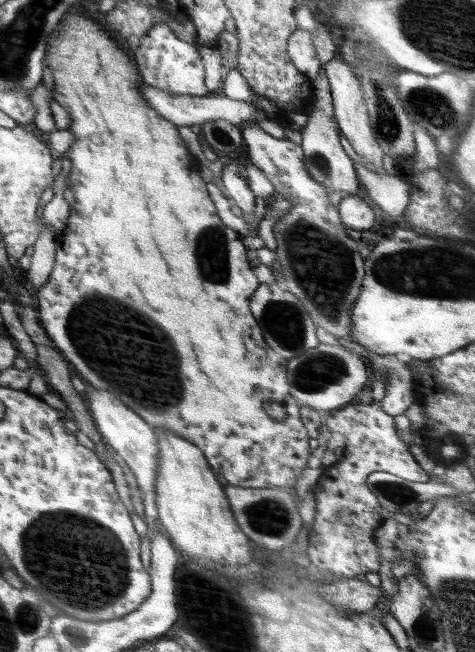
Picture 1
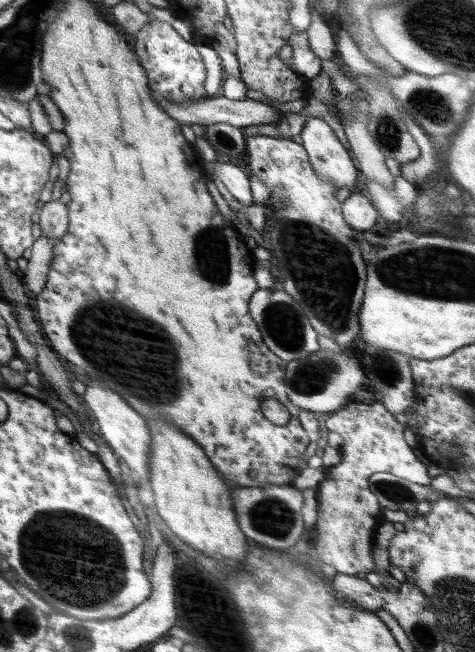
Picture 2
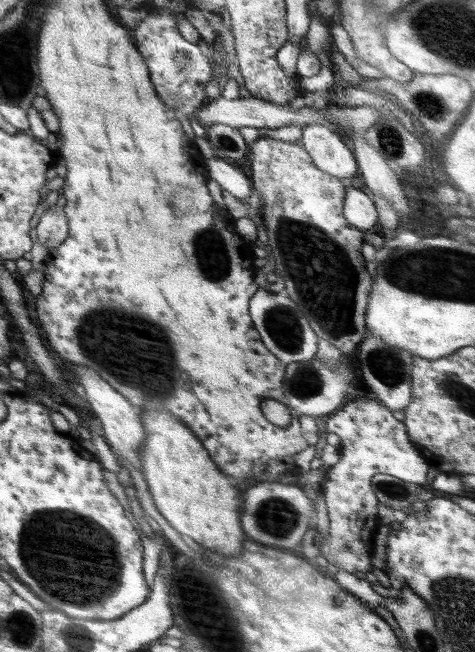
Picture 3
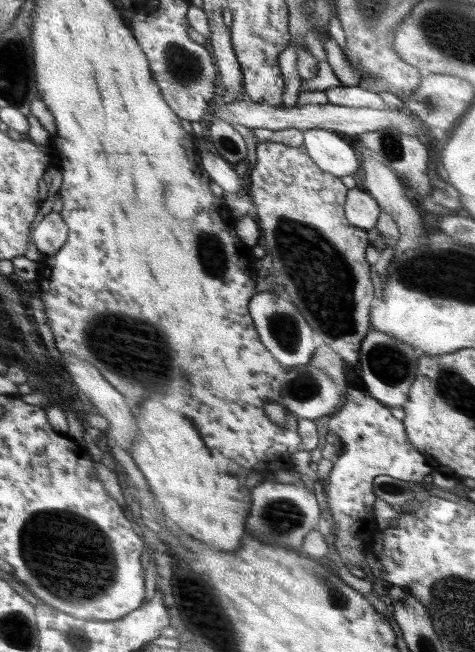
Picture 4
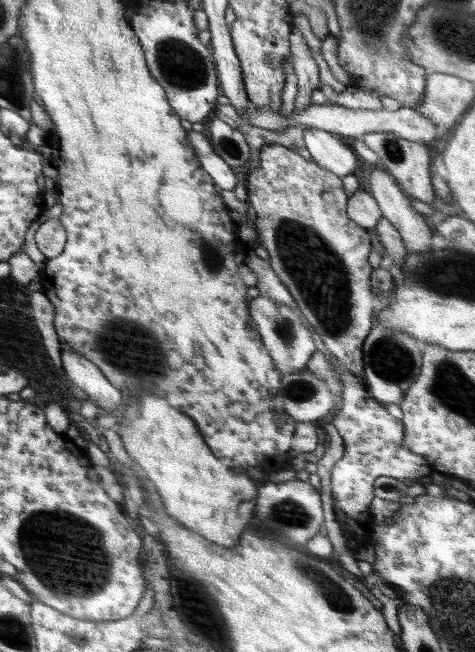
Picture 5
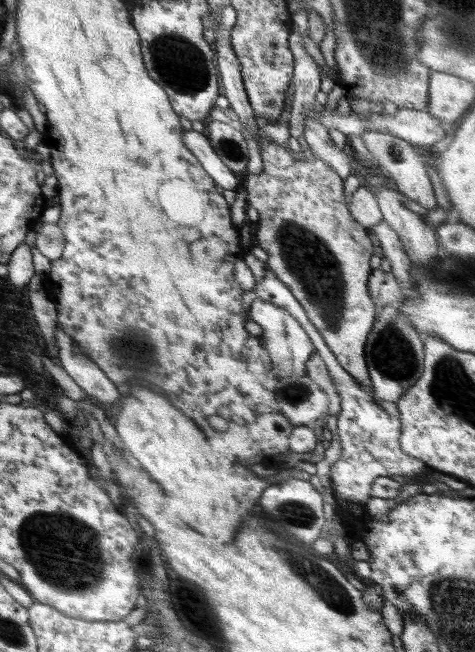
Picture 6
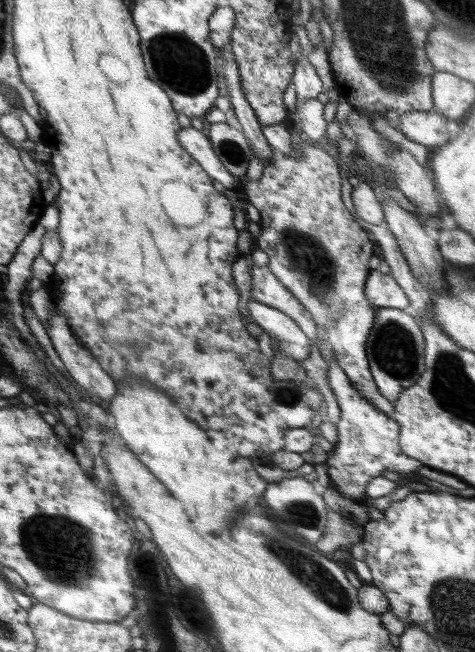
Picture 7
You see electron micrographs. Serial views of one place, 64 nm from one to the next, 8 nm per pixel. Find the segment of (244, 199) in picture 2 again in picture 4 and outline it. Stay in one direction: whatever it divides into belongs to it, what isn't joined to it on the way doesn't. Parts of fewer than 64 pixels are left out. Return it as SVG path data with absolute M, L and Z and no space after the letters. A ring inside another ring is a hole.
M198 149L198 154L202 156L202 164L204 170L210 174L210 178L219 184L226 192L238 195L239 192L246 195L246 188L243 188L243 181L234 170L234 166L223 160L220 156L216 156L213 152L204 152Z

